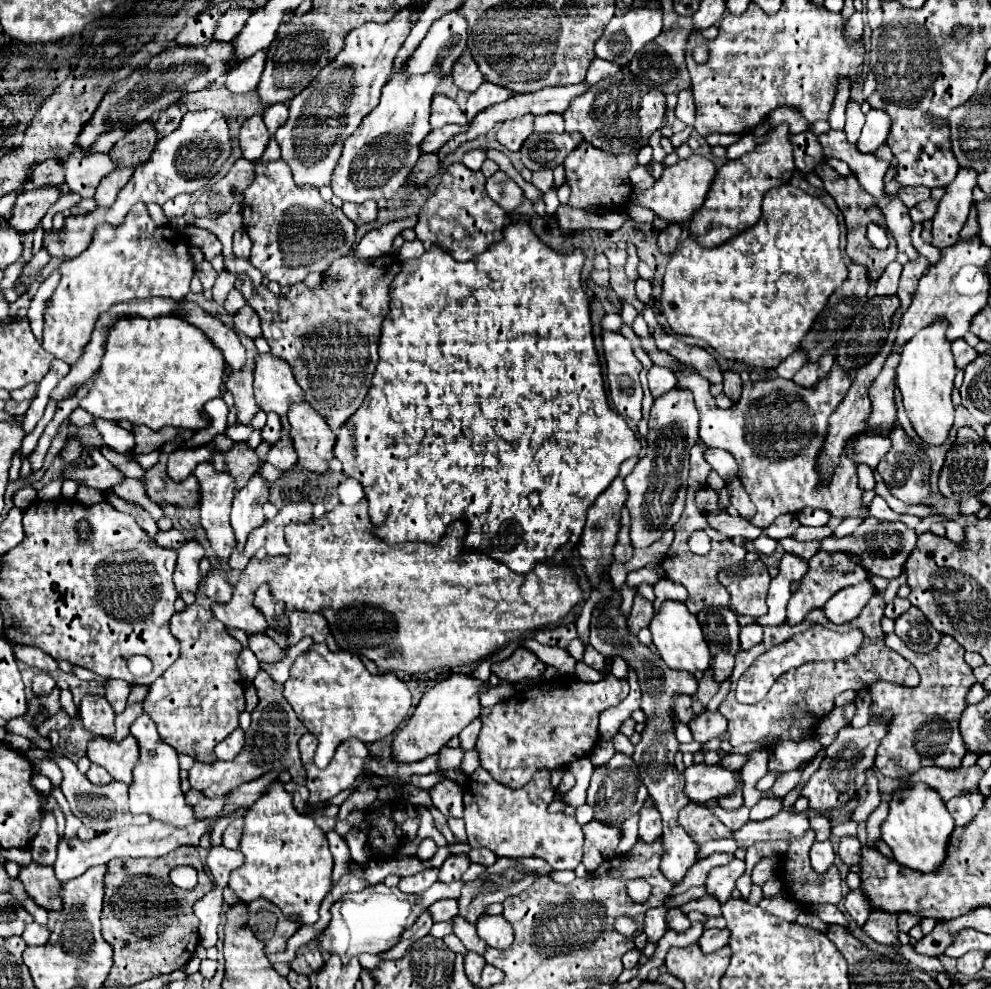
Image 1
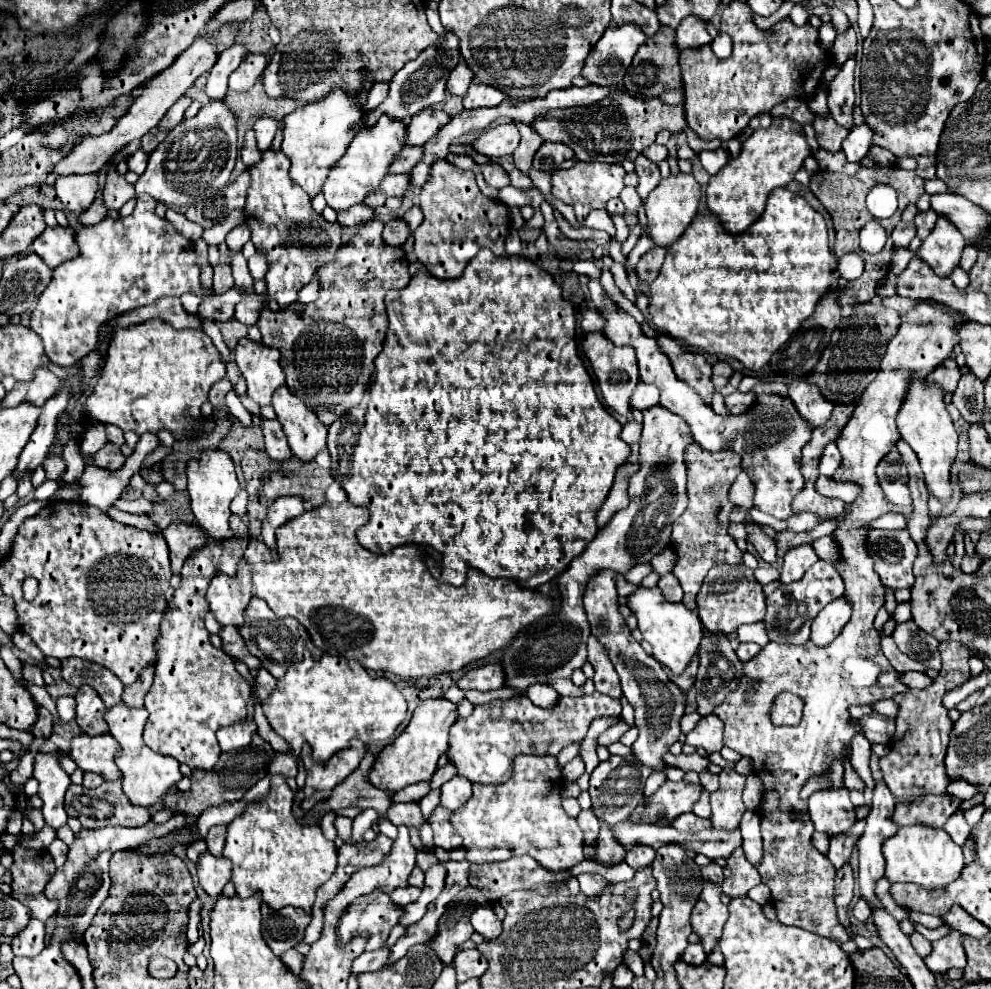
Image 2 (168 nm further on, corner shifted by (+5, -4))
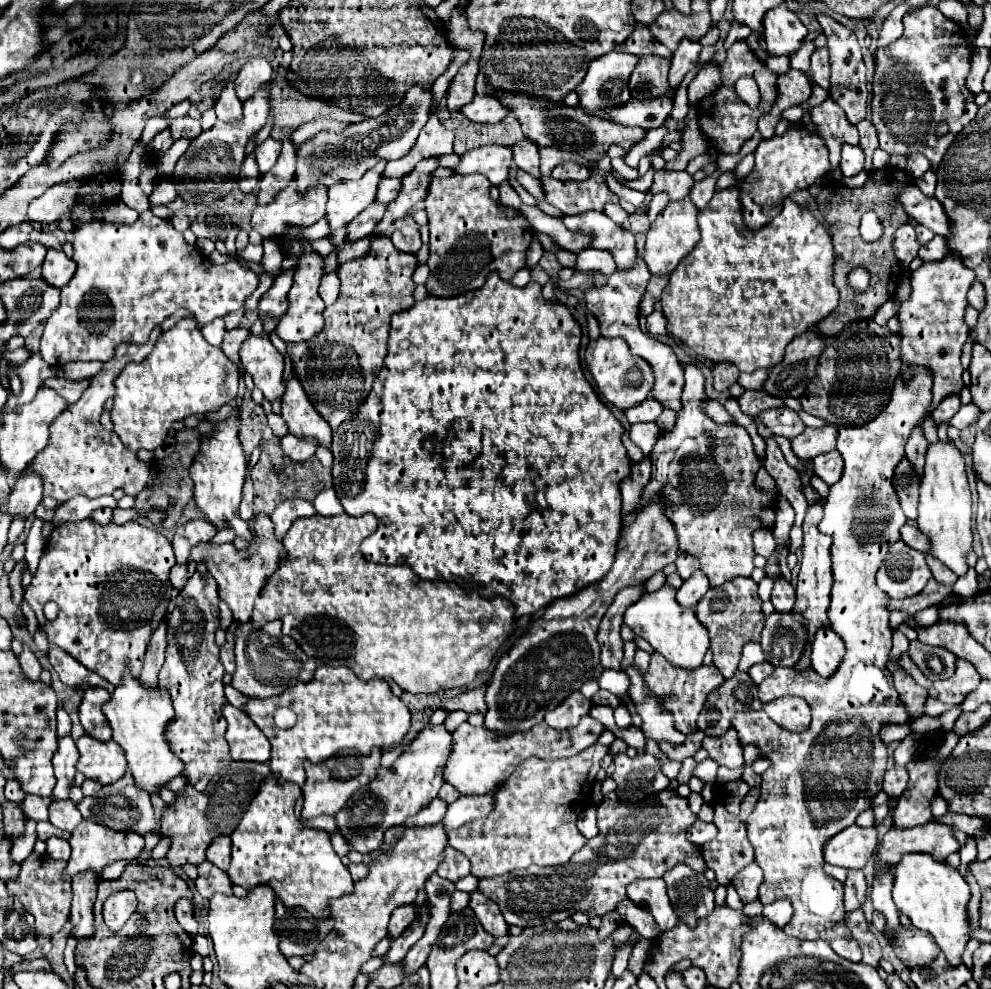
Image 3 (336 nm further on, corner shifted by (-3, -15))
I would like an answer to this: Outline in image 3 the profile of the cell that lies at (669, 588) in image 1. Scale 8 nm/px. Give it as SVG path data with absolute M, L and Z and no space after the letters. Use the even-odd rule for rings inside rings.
M698 570L696 574L690 576L690 580L686 580L686 582L678 588L678 592L676 592L676 602L678 602L680 606L694 608L694 606L698 604L698 600L706 594L708 588L710 588L710 586L708 586L708 578L704 576L704 572Z

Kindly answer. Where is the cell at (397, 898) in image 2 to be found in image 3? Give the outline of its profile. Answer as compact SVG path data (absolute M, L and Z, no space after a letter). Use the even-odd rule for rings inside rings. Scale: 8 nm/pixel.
M406 904L402 908L396 908L392 912L392 918L390 918L390 924L388 924L388 934L392 938L398 938L416 918L416 906L414 904Z

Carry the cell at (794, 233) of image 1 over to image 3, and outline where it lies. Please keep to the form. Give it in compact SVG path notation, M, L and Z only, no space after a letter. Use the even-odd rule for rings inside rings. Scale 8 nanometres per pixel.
M736 186L716 190L710 204L698 214L700 242L670 274L660 302L670 336L682 340L698 356L736 364L740 372L754 372L776 366L790 340L828 316L838 306L838 288L832 284L832 238L808 208L786 198L782 212L758 232L746 230L742 220Z

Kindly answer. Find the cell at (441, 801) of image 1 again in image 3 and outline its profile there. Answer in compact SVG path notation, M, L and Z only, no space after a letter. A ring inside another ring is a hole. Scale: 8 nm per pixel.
M446 846L444 860L438 866L438 874L448 880L458 880L462 876L468 876L470 874L470 860L462 852L454 850L452 846Z

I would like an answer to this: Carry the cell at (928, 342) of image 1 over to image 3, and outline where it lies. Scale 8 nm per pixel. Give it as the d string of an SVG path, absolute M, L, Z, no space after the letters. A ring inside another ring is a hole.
M938 440L934 444L928 444L924 476L920 482L918 528L930 538L932 554L942 560L956 576L962 576L968 570L964 554L972 550L970 522L970 488L962 452L952 440Z

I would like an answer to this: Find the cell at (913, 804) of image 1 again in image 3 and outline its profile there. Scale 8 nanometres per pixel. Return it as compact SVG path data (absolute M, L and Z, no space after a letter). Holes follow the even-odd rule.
M914 852L904 854L900 864L896 864L894 870L894 902L902 914L906 914L912 924L924 932L930 932L940 946L940 950L946 954L948 962L952 966L962 962L962 952L968 942L968 916L966 916L966 902L970 898L970 888L960 874L958 868L952 868L950 864L936 860L930 854Z

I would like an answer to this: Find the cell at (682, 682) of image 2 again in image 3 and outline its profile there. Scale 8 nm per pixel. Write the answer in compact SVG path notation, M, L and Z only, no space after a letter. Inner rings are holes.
M654 652L650 658L650 666L644 674L644 680L648 680L648 686L652 688L652 692L656 692L656 696L660 696L660 700L664 700L664 706L668 710L672 710L674 720L676 720L676 728L684 734L692 734L698 730L696 718L704 706L708 692L714 690L716 686L720 686L724 682L724 676L720 674L720 670L714 664L700 666L692 672L684 672L682 668L672 668L668 662L664 662L664 658L660 654Z

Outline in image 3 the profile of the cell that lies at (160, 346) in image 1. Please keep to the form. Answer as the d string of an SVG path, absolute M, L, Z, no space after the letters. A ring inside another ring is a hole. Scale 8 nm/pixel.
M180 320L174 328L162 332L148 358L144 358L142 362L128 362L114 384L116 384L114 408L112 408L114 432L120 436L122 444L132 452L140 448L154 450L166 440L174 422L184 420L192 414L218 412L224 404L234 400L238 392L238 368L220 348L204 340L196 322Z

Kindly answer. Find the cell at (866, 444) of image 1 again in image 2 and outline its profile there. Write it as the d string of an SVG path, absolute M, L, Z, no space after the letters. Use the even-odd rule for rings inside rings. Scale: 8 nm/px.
M830 443L830 445L826 445L826 449L820 455L820 475L830 477L838 469L838 465L840 465L838 449L836 449L834 443Z

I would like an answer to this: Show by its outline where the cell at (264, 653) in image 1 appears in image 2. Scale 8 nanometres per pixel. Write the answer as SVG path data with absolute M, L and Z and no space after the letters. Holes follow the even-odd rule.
M226 625L226 627L220 629L218 635L220 635L220 639L222 639L222 649L224 649L224 653L228 653L228 655L230 655L232 659L236 659L236 661L246 663L248 669L258 669L258 667L260 667L260 661L248 653L248 649L246 649L246 645L244 645L244 641L242 641L242 637L238 635L236 629L232 629L232 627Z

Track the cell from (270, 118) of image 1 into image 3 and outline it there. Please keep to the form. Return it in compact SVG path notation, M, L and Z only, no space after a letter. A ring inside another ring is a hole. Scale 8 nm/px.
M268 138L264 140L258 148L256 148L256 162L258 162L258 168L260 168L260 174L262 172L268 172L278 156L280 156L280 150L282 150L282 140L274 140L274 138Z

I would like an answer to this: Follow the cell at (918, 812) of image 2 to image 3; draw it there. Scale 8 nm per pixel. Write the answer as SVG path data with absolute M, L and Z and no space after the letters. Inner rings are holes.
M928 822L912 828L892 826L878 848L878 860L888 866L896 866L906 852L928 852L938 860L944 860L950 852L960 850L960 842L952 834L952 826L942 822Z

